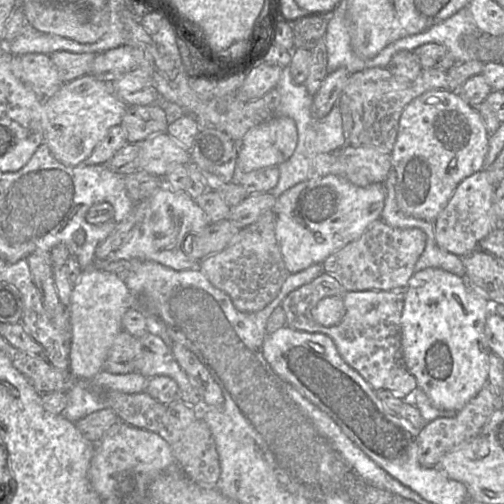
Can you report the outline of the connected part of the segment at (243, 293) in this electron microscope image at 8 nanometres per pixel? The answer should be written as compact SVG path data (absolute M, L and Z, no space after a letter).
M274 211L265 212L253 224L241 229L229 246L200 261L199 268L215 287L229 295L239 311L257 312L265 308L278 296L283 283L290 274L276 239Z

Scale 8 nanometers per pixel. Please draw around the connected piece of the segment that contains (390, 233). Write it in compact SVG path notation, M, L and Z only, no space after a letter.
M380 218L358 239L330 254L321 265L348 291L404 290L425 244L425 233L421 229L392 227Z

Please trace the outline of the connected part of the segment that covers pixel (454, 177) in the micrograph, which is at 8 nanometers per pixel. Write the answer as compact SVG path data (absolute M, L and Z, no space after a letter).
M434 89L414 98L404 108L397 138L390 154L396 171L396 199L408 216L433 222L446 207L459 183L483 169L489 150L489 133L475 107L467 103L459 91Z

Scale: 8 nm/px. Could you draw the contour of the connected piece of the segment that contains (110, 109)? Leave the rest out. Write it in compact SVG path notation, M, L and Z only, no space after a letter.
M85 74L62 87L42 105L44 141L52 155L67 166L86 161L111 127L121 125L128 105L114 92L114 84Z

